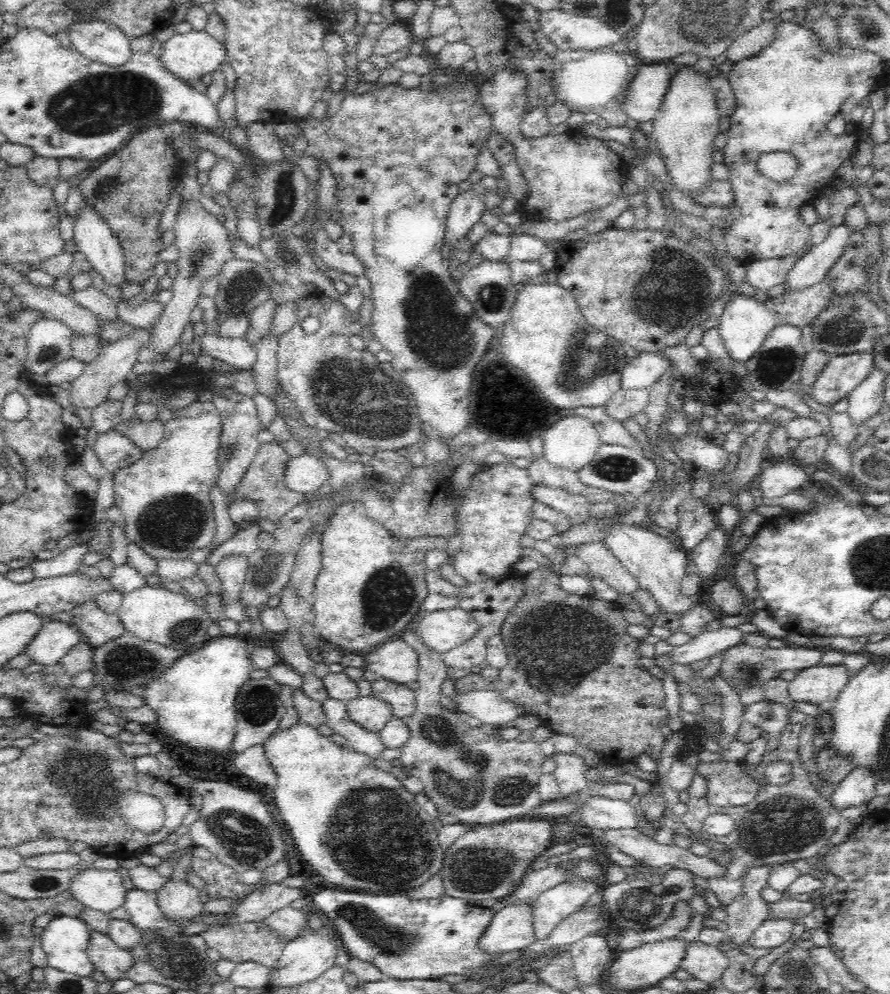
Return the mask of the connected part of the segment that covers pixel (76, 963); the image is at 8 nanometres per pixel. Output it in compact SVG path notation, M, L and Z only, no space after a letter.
M54 916L54 919L43 928L43 932L38 938L47 956L47 964L62 972L69 972L76 976L90 978L92 970L94 970L94 965L91 963L89 954L87 953L90 930L91 928L79 916Z

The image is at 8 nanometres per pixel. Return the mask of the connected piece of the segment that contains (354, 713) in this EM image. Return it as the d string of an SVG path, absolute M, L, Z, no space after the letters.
M358 697L347 703L348 716L364 730L379 733L392 718L391 706L372 697Z

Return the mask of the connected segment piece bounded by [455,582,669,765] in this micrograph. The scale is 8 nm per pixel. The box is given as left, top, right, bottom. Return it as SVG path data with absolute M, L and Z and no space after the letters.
M546 582L546 591L540 592L535 589L534 592L524 594L521 601L518 601L518 606L510 612L510 616L504 620L502 629L500 629L500 637L506 645L506 651L508 654L508 664L504 669L500 669L500 675L493 682L487 682L481 678L479 674L470 673L465 678L461 678L455 682L455 693L466 694L466 692L472 692L472 690L480 690L486 692L486 690L492 690L500 694L505 700L512 702L521 714L531 714L538 717L540 725L546 726L554 733L560 733L564 735L570 735L577 740L577 743L592 749L598 753L602 760L610 765L624 764L626 761L636 763L636 758L643 752L646 751L648 755L655 761L660 758L661 751L665 745L665 738L662 735L662 722L669 722L668 711L664 705L665 693L663 690L663 680L661 677L653 677L649 674L648 670L639 666L639 659L642 658L637 649L639 645L645 640L632 638L628 635L627 627L629 624L624 620L624 614L621 612L621 608L615 603L605 601L602 599L592 599L592 597L581 597L576 595L569 595L564 592L561 588L550 582Z

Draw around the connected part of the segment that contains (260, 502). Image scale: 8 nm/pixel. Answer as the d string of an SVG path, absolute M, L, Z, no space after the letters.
M272 442L261 445L252 464L239 482L235 493L231 496L229 504L242 500L242 498L249 498L258 507L260 518L272 520L274 523L279 521L289 510L298 506L303 500L302 494L290 490L284 484L286 466L290 458L291 456L288 455L284 447L278 443Z

